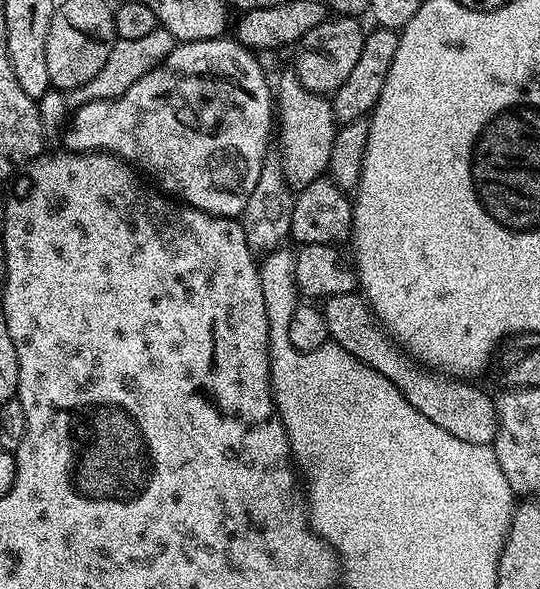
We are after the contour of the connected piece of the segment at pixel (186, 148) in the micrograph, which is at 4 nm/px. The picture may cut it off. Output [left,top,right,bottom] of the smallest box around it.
[61,37,273,219]

